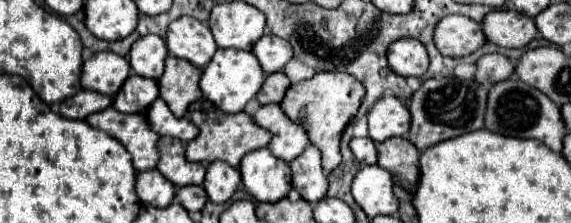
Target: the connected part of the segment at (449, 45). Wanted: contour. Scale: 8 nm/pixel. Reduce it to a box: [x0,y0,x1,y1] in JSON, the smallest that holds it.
[434,16,486,58]

